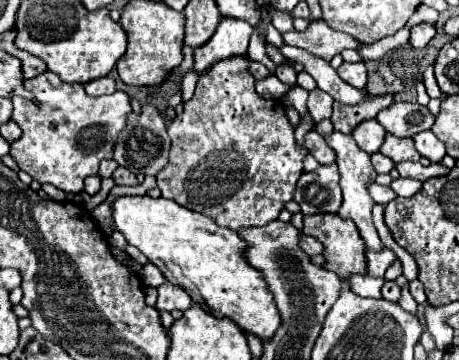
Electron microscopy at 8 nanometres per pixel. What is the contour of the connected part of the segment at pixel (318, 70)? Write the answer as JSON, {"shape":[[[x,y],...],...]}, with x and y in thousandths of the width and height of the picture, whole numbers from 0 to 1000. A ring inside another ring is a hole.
{"shape":[[[612,131],[608,136],[625,164],[638,164],[643,175],[656,175],[664,186],[664,197],[691,225],[691,242],[712,253],[730,281],[739,286],[752,286],[752,292],[778,292],[778,286],[791,286],[804,258],[795,247],[778,247],[760,231],[752,231],[734,197],[712,175],[704,169],[699,158],[686,158],[682,147],[664,142],[664,136],[651,136],[651,131]]]}

